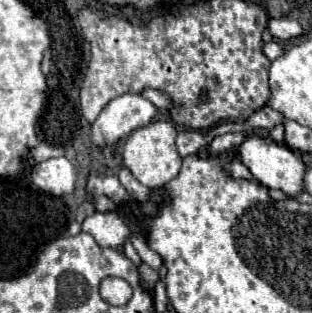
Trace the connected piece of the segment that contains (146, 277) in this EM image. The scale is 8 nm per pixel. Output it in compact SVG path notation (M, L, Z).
M141 263L141 265L139 265L139 275L141 275L141 287L143 287L145 291L153 293L153 287L155 287L155 283L157 283L157 279L159 279L159 273L153 271L149 265Z

